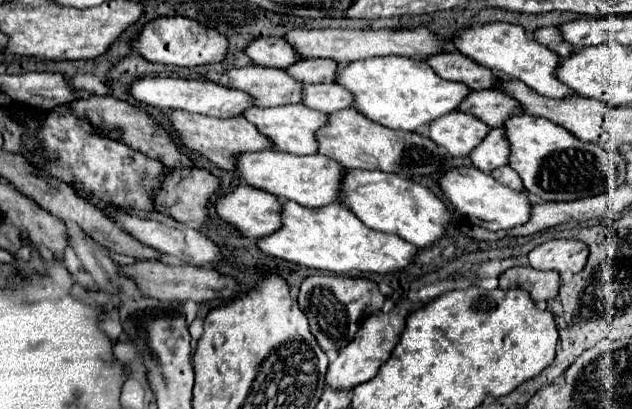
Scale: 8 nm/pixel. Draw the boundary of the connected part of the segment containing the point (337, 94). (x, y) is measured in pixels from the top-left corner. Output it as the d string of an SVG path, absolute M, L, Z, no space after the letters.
M307 85L303 89L303 103L311 109L323 113L335 113L341 109L349 109L353 105L353 95L347 87L341 85Z

